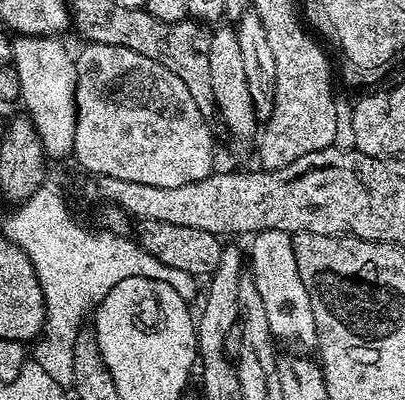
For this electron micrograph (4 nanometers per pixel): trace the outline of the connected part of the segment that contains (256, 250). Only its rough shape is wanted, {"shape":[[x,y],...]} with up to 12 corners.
{"shape":[[262,230],[249,273],[276,339],[314,347],[292,235]]}

